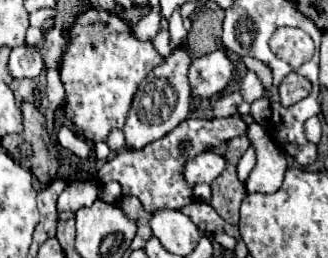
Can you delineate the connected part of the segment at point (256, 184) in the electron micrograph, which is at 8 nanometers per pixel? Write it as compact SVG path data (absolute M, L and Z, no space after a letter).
M251 124L247 136L257 150L257 164L245 180L247 192L277 192L287 170L285 152L269 138L261 124Z

